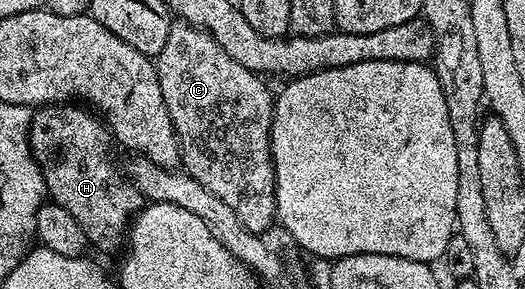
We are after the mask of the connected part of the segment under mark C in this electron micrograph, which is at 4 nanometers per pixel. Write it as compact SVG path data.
M185 22L171 23L168 42L164 42L164 50L156 58L156 67L160 90L182 147L181 165L186 174L200 182L204 190L216 194L248 230L266 234L270 227L275 227L278 218L277 180L270 141L276 96L273 91L270 93L266 85L269 83L259 73L240 66L240 62L216 42L213 34Z

